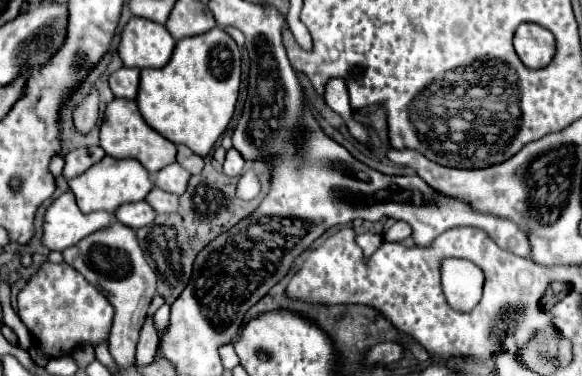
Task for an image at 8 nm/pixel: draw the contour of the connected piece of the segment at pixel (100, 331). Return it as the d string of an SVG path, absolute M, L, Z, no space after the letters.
M43 263L37 273L25 283L17 295L17 313L27 325L34 343L46 356L70 355L78 345L93 345L109 339L111 323L115 317L113 305L103 297L97 287L93 287L77 269L67 263Z

